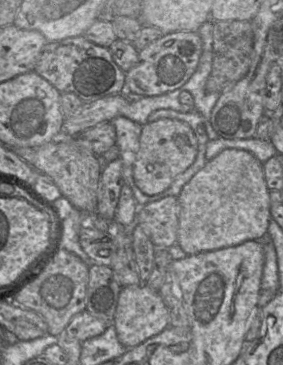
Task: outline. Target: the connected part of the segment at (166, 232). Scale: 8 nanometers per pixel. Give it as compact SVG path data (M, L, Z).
M168 196L140 206L135 223L155 245L156 253L160 248L169 248L177 244L178 217L178 199L175 196Z

